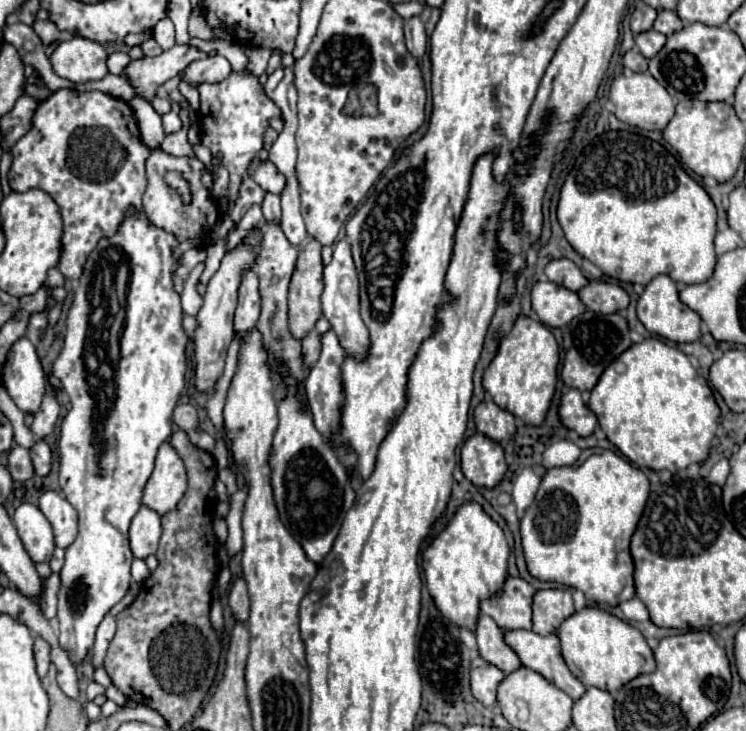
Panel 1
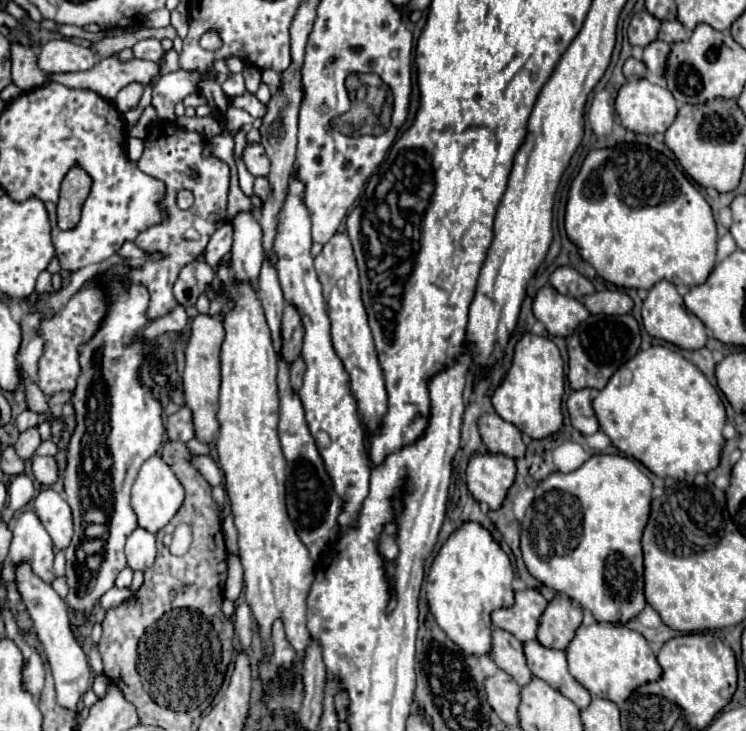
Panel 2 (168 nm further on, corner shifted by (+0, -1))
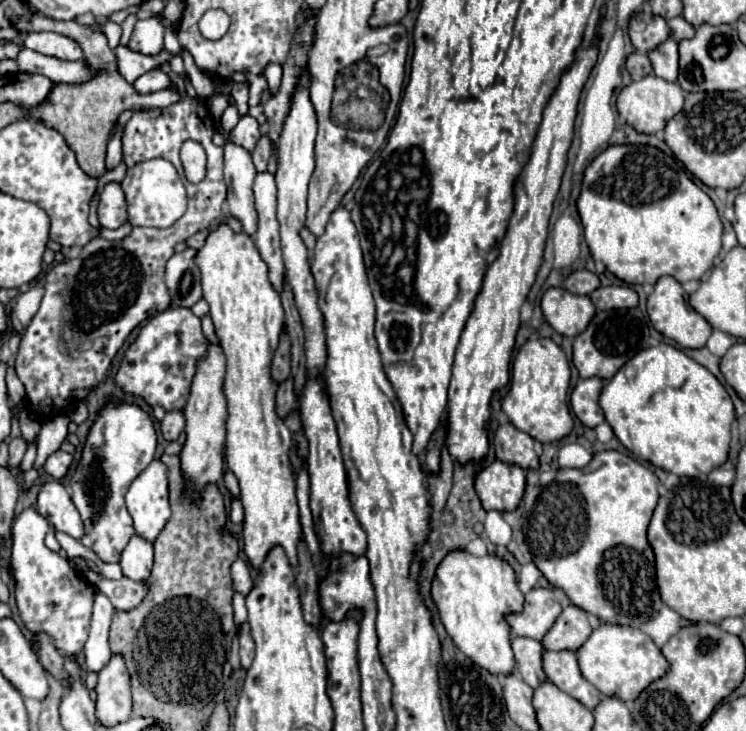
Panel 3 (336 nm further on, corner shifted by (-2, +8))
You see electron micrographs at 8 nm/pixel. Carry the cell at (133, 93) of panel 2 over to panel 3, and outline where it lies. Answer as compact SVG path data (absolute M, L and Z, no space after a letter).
M124 46L116 48L116 56L118 56L118 72L130 84L134 84L144 72L154 70L162 64L170 64L170 60L174 58L174 54L168 50L162 50L156 56L140 56L138 52L132 52L130 48Z

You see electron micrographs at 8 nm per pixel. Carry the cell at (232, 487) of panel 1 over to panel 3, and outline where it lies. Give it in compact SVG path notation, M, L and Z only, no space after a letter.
M238 558L232 564L232 580L234 580L234 590L238 590L240 594L246 596L252 590L252 572L244 558Z

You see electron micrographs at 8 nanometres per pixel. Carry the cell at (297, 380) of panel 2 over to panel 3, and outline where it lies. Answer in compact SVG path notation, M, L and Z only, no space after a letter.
M290 376L284 384L280 384L276 392L276 412L280 418L286 418L294 406L296 406L296 392L294 392L294 378Z

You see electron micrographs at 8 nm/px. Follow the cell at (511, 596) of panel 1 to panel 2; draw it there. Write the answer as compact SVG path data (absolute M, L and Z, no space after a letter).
M536 589L518 591L516 603L512 607L498 609L492 613L492 625L512 633L522 643L534 641L546 605L548 601L540 595L540 591Z

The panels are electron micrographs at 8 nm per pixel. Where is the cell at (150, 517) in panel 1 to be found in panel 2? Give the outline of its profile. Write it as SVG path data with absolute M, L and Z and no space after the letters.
M136 529L126 541L126 559L132 571L146 571L156 557L156 539L146 529Z

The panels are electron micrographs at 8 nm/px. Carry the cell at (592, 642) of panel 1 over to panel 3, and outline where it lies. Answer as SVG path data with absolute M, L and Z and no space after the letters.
M600 624L576 652L582 676L604 696L616 696L620 700L634 700L650 682L668 670L668 662L652 638L632 626Z

